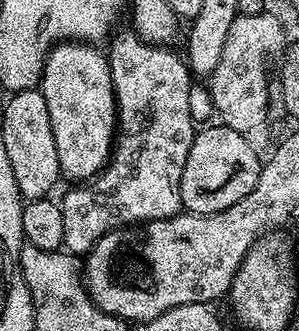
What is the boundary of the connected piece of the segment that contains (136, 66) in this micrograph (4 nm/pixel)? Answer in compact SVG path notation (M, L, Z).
M125 30L125 32L117 31L115 33L116 41L112 44L112 49L107 49L108 65L110 66L110 78L114 86L114 94L116 95L116 139L112 146L112 156L108 159L108 164L97 176L92 177L90 182L80 182L65 194L64 200L59 201L62 210L62 234L64 235L64 248L71 252L73 256L83 257L94 245L96 240L102 238L107 232L114 232L117 228L123 228L130 224L142 224L149 220L168 220L172 216L177 215L181 211L180 202L180 183L182 182L182 170L186 166L186 158L188 151L192 145L192 137L194 135L194 121L190 114L190 90L194 86L194 76L189 71L185 57L179 52L168 46L158 44L147 44L141 40L135 32Z

